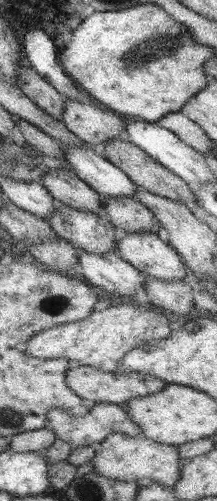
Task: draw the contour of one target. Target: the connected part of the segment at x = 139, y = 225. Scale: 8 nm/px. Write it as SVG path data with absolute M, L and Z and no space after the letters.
M110 197L108 200L103 200L102 206L104 206L104 217L110 221L116 228L122 228L122 230L128 233L140 232L140 231L152 231L156 230L156 218L153 212L146 208L140 201L133 197Z

